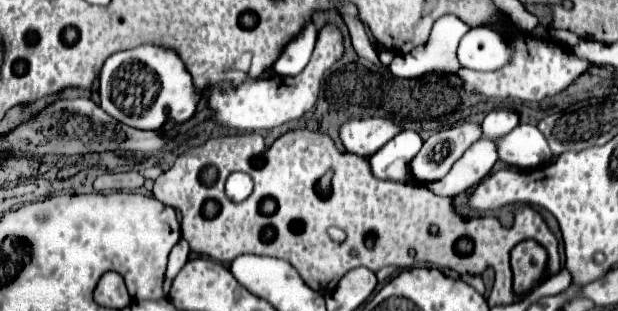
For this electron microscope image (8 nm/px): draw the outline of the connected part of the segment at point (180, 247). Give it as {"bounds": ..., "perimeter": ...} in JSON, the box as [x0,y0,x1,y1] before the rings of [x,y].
{"bounds":[166,239,190,281],"perimeter":[[[180,239],[176,245],[172,248],[169,254],[169,260],[166,268],[166,279],[172,281],[174,275],[180,272],[180,269],[184,267],[184,263],[188,261],[188,253],[190,253],[190,247],[184,239]]]}

